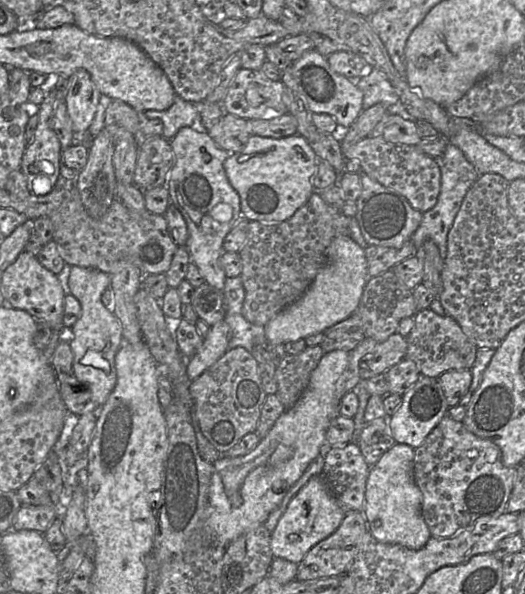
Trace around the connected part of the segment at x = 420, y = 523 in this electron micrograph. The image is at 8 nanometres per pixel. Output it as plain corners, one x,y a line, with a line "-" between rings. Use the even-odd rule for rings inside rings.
395,443
369,471
364,499
368,531
381,543
419,550
431,538
421,505
422,493
414,479
414,448

